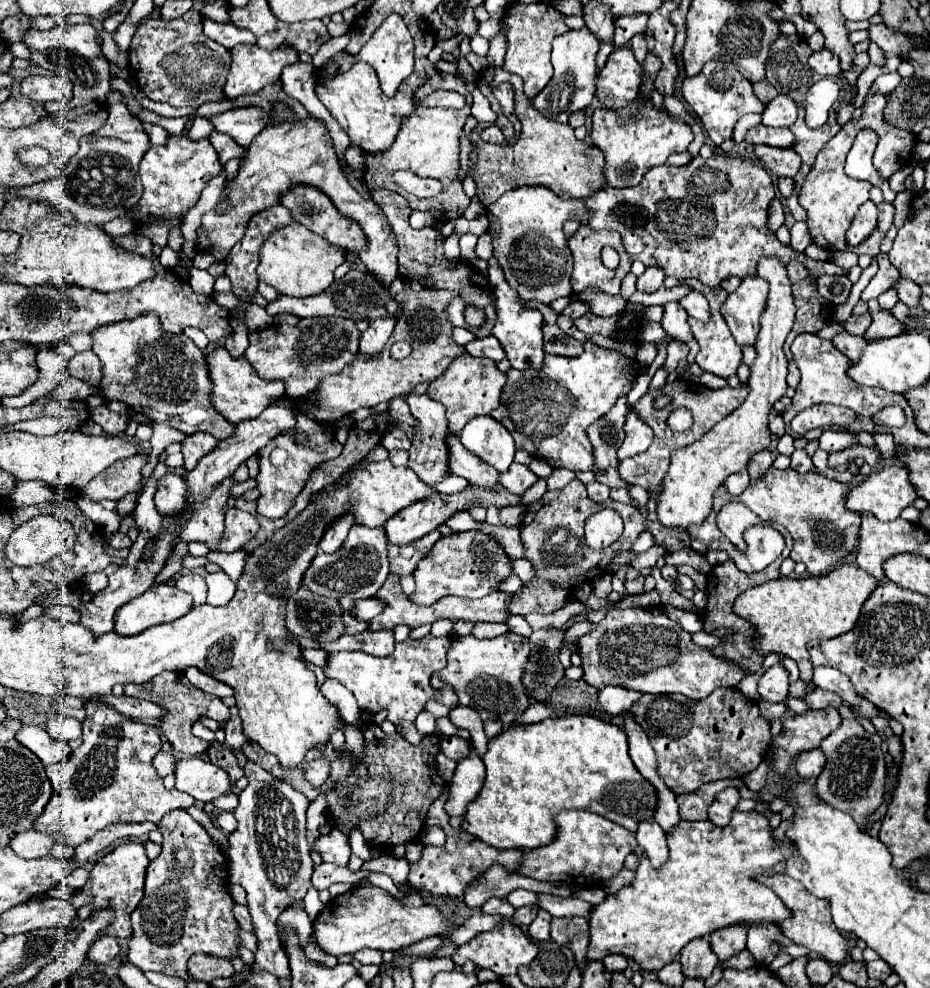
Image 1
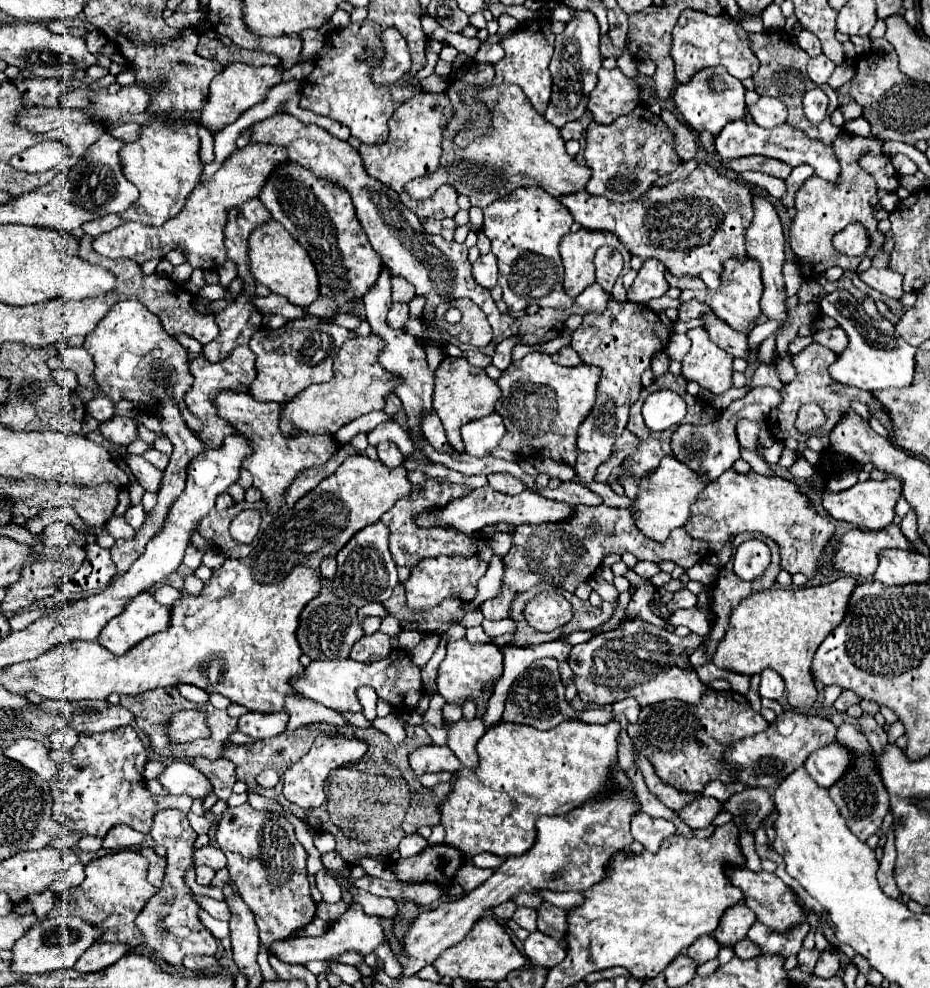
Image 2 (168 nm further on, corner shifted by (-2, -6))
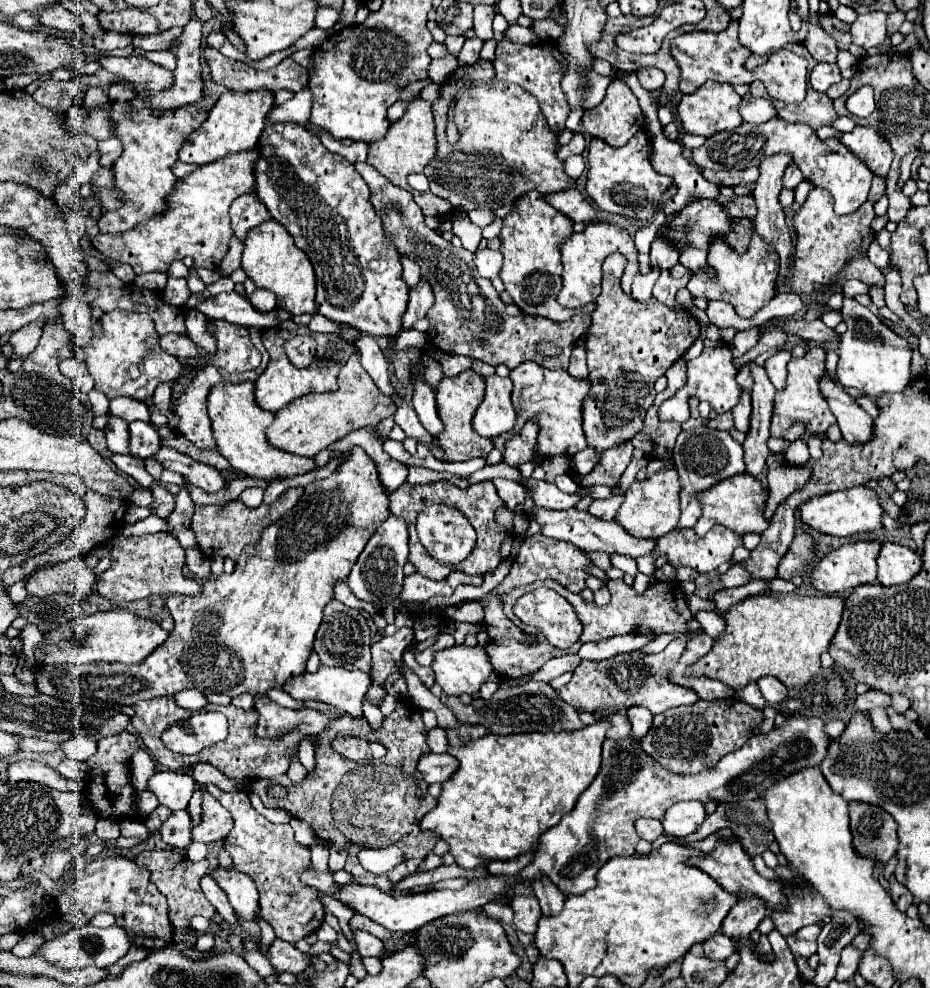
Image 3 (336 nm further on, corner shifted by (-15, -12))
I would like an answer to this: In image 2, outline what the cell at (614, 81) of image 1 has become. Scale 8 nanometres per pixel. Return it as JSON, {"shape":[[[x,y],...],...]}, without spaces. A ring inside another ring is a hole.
{"shape":[[[619,67],[599,69],[597,87],[589,97],[589,111],[597,123],[613,123],[619,115],[631,113],[639,99],[639,87]]]}

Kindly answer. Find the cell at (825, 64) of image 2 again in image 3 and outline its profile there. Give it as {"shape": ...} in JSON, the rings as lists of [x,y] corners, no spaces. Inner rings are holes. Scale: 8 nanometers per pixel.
{"shape":[[[818,63],[814,69],[812,69],[812,73],[810,73],[810,79],[808,79],[808,83],[816,89],[816,91],[820,91],[820,93],[824,93],[830,85],[834,85],[834,83],[838,83],[842,77],[840,77],[840,71],[838,71],[838,65],[828,65],[828,63]]]}

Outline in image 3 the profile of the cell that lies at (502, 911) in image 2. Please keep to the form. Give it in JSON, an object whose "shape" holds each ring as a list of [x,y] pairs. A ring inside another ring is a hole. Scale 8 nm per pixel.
{"shape":[[[488,903],[482,907],[484,913],[496,921],[502,921],[502,923],[512,923],[512,909],[508,905],[500,905],[500,903]]]}

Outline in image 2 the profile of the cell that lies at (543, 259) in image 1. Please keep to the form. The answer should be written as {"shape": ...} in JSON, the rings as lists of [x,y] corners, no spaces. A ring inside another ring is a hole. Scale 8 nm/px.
{"shape":[[[521,187],[485,209],[483,231],[491,239],[491,253],[499,263],[499,287],[503,289],[503,301],[511,311],[525,311],[531,301],[551,303],[553,309],[567,309],[573,305],[573,299],[567,297],[563,289],[563,261],[559,257],[559,241],[569,233],[571,225],[573,217],[561,205],[561,201],[539,187]]]}

